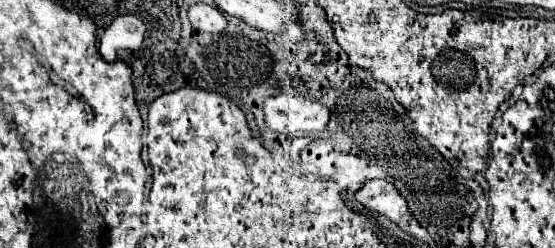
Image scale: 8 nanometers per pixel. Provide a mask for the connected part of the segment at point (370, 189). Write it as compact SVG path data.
M372 179L356 193L356 199L364 207L386 215L388 219L398 223L402 229L410 227L412 213L408 209L408 203L392 183L384 179Z

